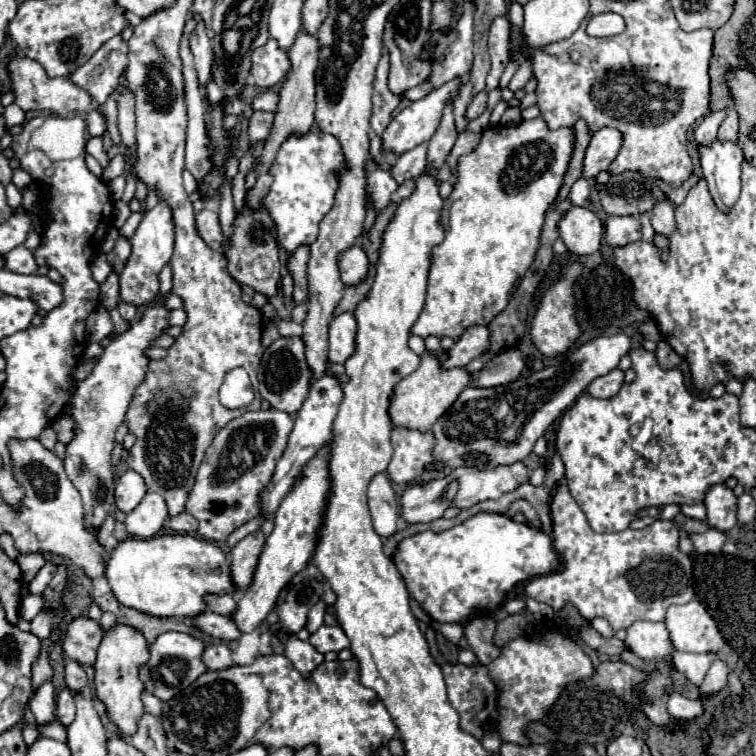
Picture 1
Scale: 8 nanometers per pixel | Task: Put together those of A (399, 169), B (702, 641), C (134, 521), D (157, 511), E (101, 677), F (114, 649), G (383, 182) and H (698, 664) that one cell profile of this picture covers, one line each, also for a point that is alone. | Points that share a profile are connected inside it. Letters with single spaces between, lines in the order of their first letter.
A
B
C D
E F
G
H

